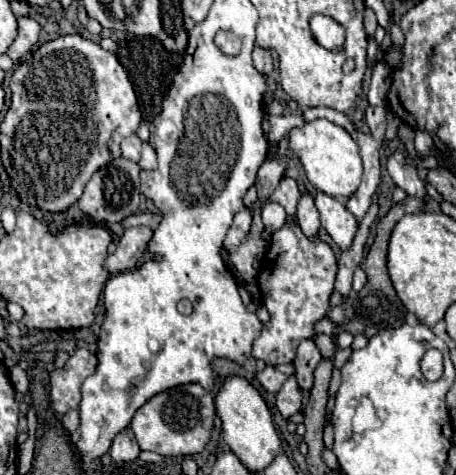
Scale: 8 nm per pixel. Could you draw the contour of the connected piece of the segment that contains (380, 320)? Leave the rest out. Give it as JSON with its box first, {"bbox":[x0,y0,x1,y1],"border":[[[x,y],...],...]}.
{"bbox":[351,196,425,330],"border":[[[407,196],[403,202],[397,202],[389,214],[377,224],[377,234],[375,234],[375,242],[365,258],[365,264],[363,264],[363,270],[367,274],[367,284],[363,286],[363,290],[351,300],[351,306],[355,310],[355,316],[365,324],[365,326],[377,326],[381,330],[387,330],[387,328],[397,328],[405,322],[405,306],[403,302],[397,298],[397,292],[391,284],[391,278],[389,278],[389,272],[387,272],[387,246],[389,246],[389,238],[391,238],[391,232],[395,228],[395,224],[405,216],[405,214],[419,214],[419,212],[425,212],[425,198],[413,198],[413,196]]]}

